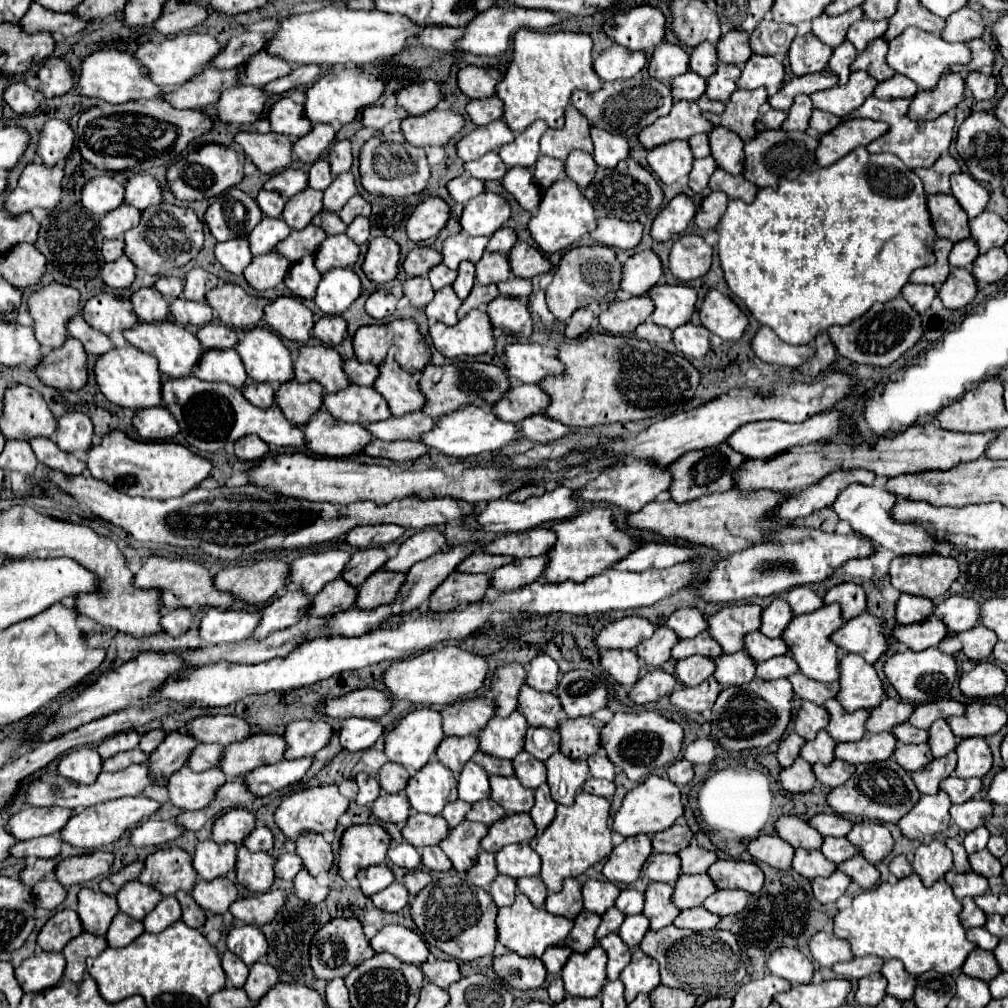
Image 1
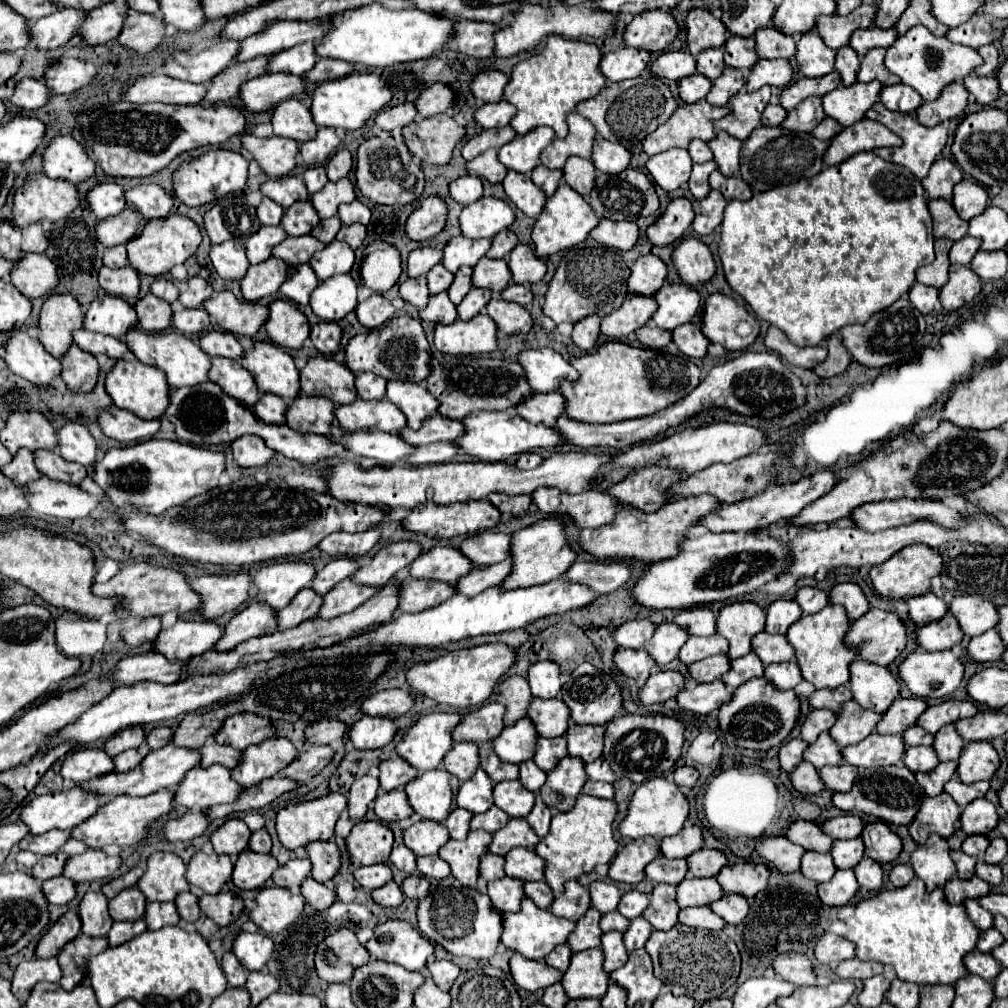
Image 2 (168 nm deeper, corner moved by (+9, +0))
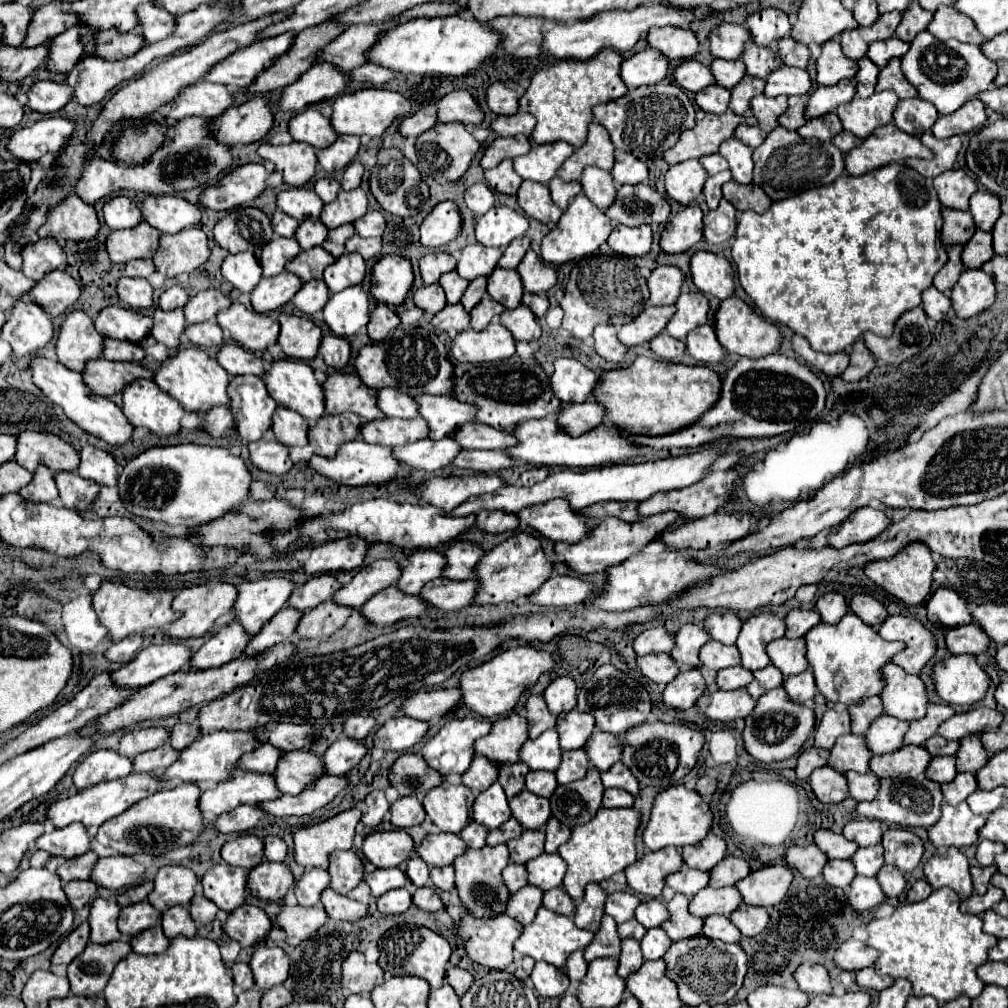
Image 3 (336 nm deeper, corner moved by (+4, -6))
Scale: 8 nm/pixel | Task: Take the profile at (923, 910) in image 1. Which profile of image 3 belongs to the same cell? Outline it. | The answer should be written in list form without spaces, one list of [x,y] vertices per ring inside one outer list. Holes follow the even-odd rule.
[[[940,888],[928,900],[904,904],[892,916],[868,924],[868,946],[880,950],[876,972],[912,982],[914,996],[934,996],[940,1004],[958,996],[976,998],[984,990],[976,968],[988,960],[988,950],[996,938],[982,932],[982,918],[960,912],[960,896],[954,890]]]

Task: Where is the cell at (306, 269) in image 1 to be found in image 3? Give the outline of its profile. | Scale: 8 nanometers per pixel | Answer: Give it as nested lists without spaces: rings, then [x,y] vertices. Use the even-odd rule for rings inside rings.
[[[310,280],[302,284],[300,294],[296,294],[292,302],[304,314],[318,314],[322,306],[328,302],[328,298],[330,298],[328,286],[322,280]]]

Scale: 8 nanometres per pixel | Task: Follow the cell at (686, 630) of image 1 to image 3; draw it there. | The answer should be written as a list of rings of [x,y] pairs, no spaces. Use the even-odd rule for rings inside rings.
[[[724,612],[724,614],[710,614],[704,622],[704,628],[712,634],[714,640],[720,640],[724,644],[734,644],[740,628],[742,628],[742,620],[732,614],[732,612]]]

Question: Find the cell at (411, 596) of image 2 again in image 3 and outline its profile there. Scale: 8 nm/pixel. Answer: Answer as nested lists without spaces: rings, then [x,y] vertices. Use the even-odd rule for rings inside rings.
[[[390,586],[378,594],[374,594],[362,608],[360,614],[378,628],[392,626],[400,622],[400,618],[416,618],[420,616],[428,604],[418,596],[402,594],[396,586]]]

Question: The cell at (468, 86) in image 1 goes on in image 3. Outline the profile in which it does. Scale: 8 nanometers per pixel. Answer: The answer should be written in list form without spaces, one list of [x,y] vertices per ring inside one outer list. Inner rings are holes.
[[[506,80],[506,82],[494,82],[486,92],[486,102],[490,110],[498,116],[510,116],[518,112],[518,88],[520,84]]]

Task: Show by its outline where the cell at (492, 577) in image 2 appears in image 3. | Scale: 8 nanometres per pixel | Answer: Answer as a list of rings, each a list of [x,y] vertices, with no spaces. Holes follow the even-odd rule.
[[[436,578],[434,582],[424,584],[424,590],[420,590],[420,598],[440,612],[454,612],[472,604],[476,586],[476,580],[452,582],[448,578]]]

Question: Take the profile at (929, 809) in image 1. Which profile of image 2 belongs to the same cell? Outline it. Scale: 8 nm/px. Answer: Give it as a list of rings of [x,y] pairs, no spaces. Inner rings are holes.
[[[945,792],[923,800],[923,808],[919,808],[915,820],[909,824],[909,836],[915,844],[923,844],[927,834],[939,834],[943,838],[951,836],[959,822],[959,806]]]

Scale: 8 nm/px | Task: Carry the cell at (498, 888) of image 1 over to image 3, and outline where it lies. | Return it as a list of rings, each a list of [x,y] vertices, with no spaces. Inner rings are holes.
[[[526,886],[512,894],[508,902],[508,916],[522,924],[532,924],[536,918],[536,910],[542,906],[542,890],[536,886]]]

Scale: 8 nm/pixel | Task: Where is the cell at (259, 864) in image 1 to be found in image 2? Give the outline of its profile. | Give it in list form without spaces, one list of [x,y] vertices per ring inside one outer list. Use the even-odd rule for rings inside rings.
[[[245,850],[235,860],[231,880],[241,890],[257,890],[271,878],[277,868],[279,864],[273,856]]]

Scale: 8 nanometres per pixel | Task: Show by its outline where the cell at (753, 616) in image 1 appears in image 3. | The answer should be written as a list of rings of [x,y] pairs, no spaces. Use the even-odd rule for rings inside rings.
[[[760,612],[756,616],[750,616],[744,622],[742,632],[736,640],[736,646],[742,654],[742,666],[752,672],[768,666],[770,658],[764,646],[776,638],[782,638],[784,630],[784,620],[772,612]]]

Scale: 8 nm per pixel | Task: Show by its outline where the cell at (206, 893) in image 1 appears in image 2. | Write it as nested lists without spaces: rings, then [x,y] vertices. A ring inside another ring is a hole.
[[[223,890],[223,892],[217,892],[217,896],[203,894],[199,898],[199,908],[205,916],[209,916],[219,926],[227,926],[233,920],[237,920],[239,914],[243,912],[243,900],[237,894]]]

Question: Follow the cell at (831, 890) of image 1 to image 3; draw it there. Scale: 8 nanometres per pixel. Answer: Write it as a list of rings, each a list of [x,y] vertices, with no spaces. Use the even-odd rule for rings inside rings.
[[[856,876],[850,888],[846,890],[846,898],[854,910],[864,912],[864,910],[874,910],[876,906],[880,906],[886,896],[880,890],[880,884],[876,878]]]

